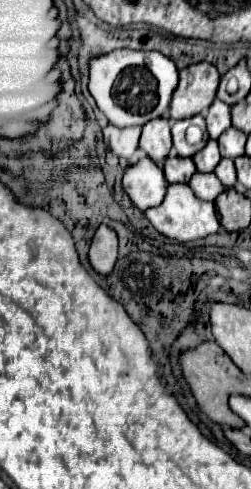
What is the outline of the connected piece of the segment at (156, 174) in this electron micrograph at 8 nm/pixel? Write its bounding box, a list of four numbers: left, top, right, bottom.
[123,157,167,211]

